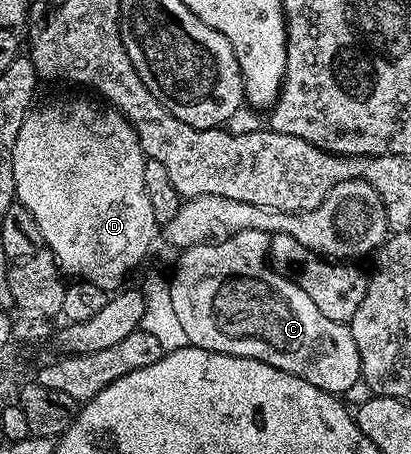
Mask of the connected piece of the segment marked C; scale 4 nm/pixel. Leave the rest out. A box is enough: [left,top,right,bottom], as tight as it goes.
[170,237,361,397]

